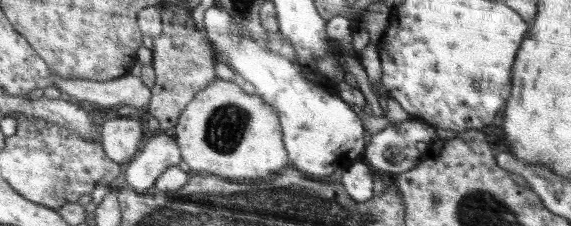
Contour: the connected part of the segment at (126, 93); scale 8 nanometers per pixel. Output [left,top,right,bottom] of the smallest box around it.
[50,70,151,108]

